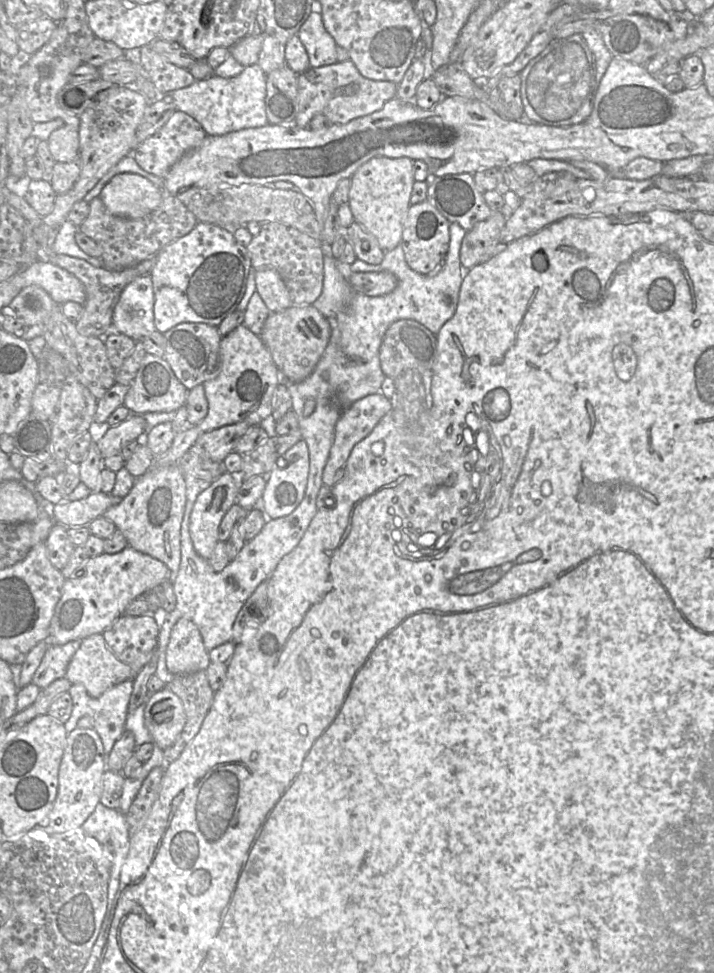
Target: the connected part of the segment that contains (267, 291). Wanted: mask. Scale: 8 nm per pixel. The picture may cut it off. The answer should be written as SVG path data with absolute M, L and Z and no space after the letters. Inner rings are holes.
M273 269L256 271L255 286L270 313L282 311L294 304L284 281Z

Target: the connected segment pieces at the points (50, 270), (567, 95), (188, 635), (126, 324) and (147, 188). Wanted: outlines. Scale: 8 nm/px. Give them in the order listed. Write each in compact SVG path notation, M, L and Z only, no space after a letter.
M47 261L24 266L10 279L16 277L27 280L24 287L38 285L43 288L57 305L69 301L84 304L87 299L84 285L76 276Z
M596 31L555 38L519 73L525 120L553 127L579 124L592 112L599 83L613 56Z
M179 618L173 625L165 650L165 661L168 671L173 675L194 673L209 667L209 654L193 622Z
M149 275L137 277L123 289L114 306L112 323L108 333L120 333L135 341L140 341L143 336L156 331L151 318L152 283L149 282L149 278Z
M134 173L113 176L99 194L111 214L129 219L149 214L160 205L163 197L163 189Z

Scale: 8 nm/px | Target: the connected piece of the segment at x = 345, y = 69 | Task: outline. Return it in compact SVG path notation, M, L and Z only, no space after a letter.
M350 59L330 65L310 67L298 75L297 82L299 111L296 125L301 128L309 128L309 124L316 114L325 115L333 124L346 124L353 119L369 115L381 110L388 101L397 97L398 89L398 85L394 82L377 81L363 76Z

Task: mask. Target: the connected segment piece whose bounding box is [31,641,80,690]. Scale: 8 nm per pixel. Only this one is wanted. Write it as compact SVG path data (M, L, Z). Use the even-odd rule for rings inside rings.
M70 641L63 645L49 645L32 677L31 684L43 690L55 680L65 678L68 664L79 646L80 641Z

